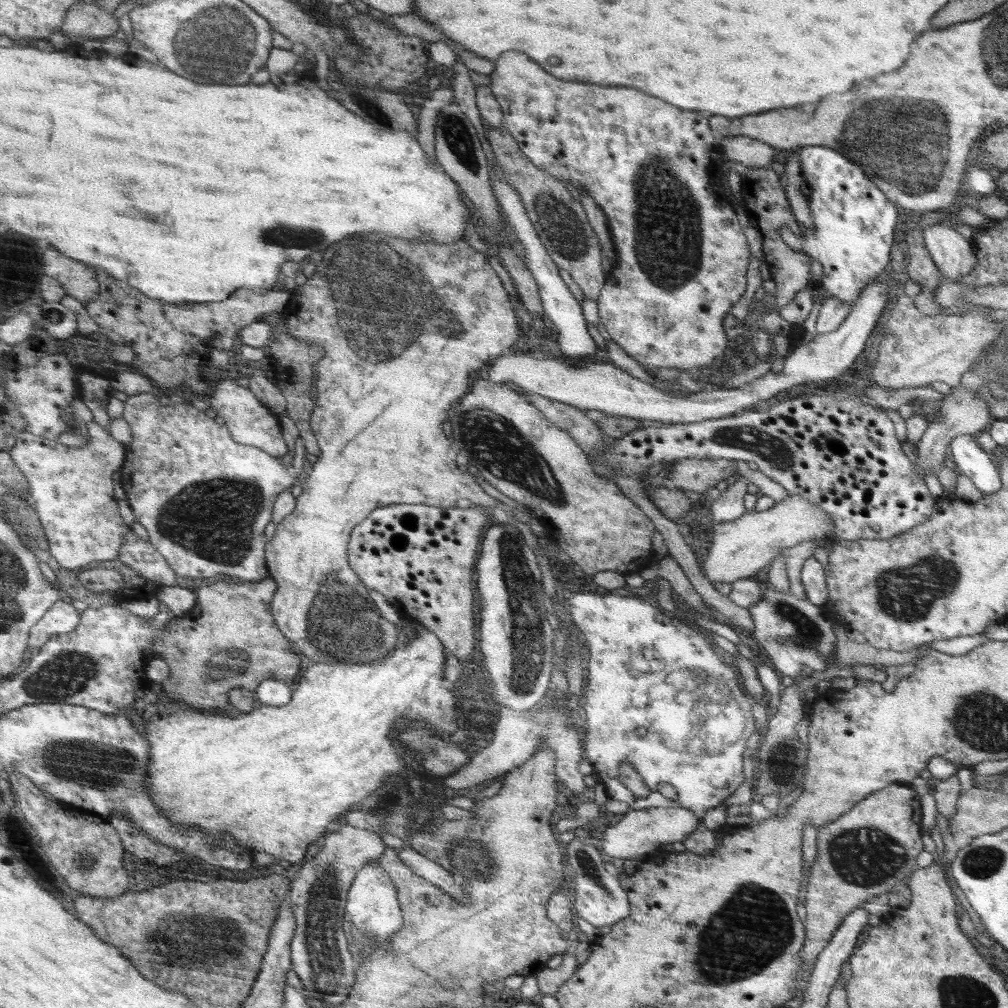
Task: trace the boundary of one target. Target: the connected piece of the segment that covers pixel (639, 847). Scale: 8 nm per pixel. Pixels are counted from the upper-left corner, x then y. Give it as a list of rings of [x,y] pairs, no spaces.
[[[687,808],[631,809],[610,826],[605,826],[600,851],[610,860],[644,857],[653,854],[662,843],[683,842],[683,838],[700,824],[700,817]]]

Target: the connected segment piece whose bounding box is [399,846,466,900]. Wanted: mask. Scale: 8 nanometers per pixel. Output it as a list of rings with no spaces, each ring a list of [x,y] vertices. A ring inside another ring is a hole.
[[[402,846],[399,855],[402,857],[404,864],[410,865],[412,870],[418,873],[420,877],[436,884],[437,888],[442,888],[443,892],[448,892],[450,896],[456,896],[458,900],[466,900],[464,888],[454,882],[456,878],[452,878],[452,876],[455,876],[455,874],[444,868],[443,864],[416,852],[408,846]]]

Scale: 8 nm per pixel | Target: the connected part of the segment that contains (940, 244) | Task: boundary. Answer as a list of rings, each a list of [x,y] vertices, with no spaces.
[[[936,223],[922,230],[923,242],[932,260],[945,278],[945,282],[957,282],[974,270],[977,258],[970,240],[946,225]]]

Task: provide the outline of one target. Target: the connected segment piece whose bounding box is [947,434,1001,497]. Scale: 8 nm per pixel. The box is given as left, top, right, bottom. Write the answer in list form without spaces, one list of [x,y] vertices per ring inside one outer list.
[[[972,434],[952,438],[947,451],[959,473],[968,476],[982,491],[983,497],[994,494],[1001,487],[1001,476],[989,454],[976,443]]]

